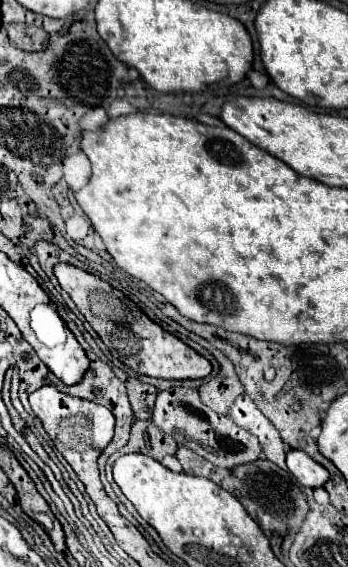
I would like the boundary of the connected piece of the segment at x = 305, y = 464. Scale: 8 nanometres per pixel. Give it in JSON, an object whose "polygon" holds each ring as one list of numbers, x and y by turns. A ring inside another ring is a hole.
{"polygon":[[291,449,287,453,287,467,303,487,323,487,329,479,329,471,299,449]]}

